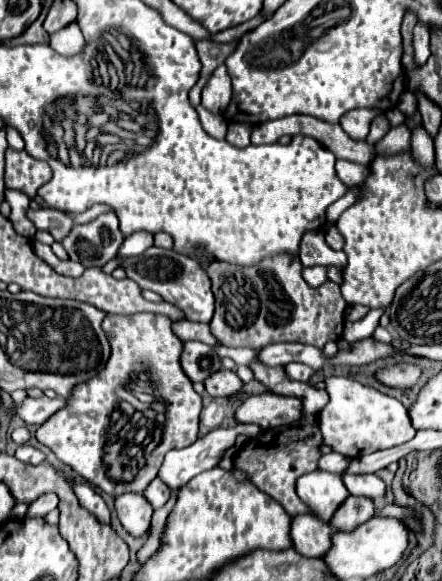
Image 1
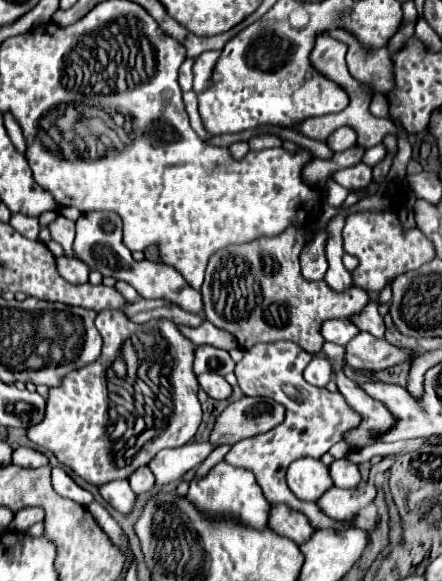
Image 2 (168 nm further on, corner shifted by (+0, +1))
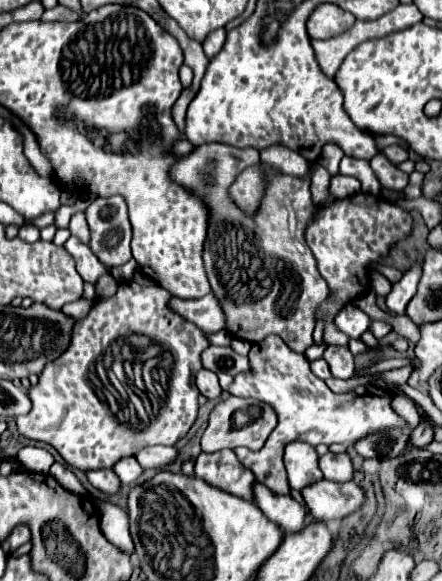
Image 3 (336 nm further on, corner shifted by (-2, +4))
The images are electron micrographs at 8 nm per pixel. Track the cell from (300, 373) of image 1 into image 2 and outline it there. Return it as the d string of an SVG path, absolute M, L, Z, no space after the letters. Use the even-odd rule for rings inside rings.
M316 357L310 361L310 365L304 369L304 379L316 387L326 387L326 383L332 379L332 367L328 359Z

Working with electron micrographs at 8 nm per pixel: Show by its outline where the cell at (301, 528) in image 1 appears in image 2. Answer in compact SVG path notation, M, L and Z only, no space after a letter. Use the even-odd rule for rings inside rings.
M272 505L270 507L270 517L268 517L268 527L272 527L278 535L284 535L292 539L296 545L304 543L308 535L312 535L312 525L304 515L298 511L290 509L288 505Z

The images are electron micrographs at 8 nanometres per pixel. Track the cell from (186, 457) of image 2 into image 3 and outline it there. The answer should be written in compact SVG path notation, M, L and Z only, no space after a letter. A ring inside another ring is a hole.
M148 446L136 454L136 460L146 470L164 470L168 464L176 462L176 458L178 458L178 450L174 446L172 448Z

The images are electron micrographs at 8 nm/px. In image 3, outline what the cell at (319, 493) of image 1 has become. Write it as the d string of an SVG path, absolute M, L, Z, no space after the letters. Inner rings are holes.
M306 442L288 444L284 452L284 464L292 490L300 492L302 488L322 480L322 470L318 468L318 454Z

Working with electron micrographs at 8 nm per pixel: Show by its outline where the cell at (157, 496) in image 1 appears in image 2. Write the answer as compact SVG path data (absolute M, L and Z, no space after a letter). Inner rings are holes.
M144 465L144 467L138 467L136 471L132 471L132 475L128 477L128 483L130 483L134 493L146 493L146 491L150 491L154 487L154 475Z

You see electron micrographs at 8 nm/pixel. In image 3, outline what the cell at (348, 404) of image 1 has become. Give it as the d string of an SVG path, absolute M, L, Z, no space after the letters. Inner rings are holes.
M328 346L324 352L324 360L328 362L334 378L346 380L355 373L354 356L348 346Z

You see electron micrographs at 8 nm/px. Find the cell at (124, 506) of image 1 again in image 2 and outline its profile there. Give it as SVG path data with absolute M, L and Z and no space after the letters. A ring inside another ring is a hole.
M110 481L104 483L100 489L100 495L120 513L130 513L136 501L134 491L128 487L128 481Z

